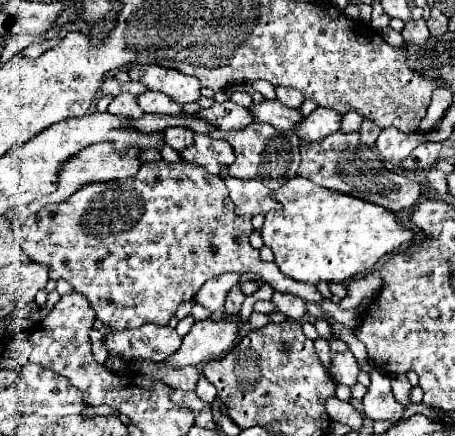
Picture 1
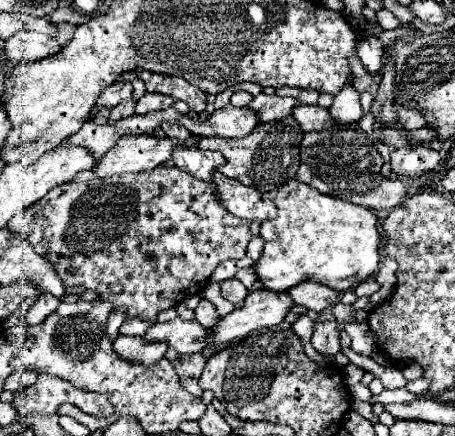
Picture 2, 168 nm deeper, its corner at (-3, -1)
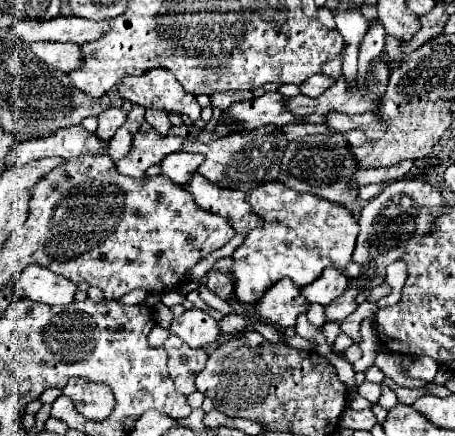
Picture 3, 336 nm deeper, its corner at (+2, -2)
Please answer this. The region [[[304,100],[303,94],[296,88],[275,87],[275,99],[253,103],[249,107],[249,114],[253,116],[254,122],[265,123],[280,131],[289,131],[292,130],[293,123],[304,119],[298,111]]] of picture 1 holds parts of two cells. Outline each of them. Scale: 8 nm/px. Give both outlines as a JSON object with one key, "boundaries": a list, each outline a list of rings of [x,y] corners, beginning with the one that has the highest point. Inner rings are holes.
{"boundaries":[[[[275,87],[275,100],[279,100],[288,108],[298,109],[304,102],[301,92],[292,87]]],[[[264,100],[259,104],[252,104],[249,107],[249,114],[253,116],[253,121],[265,123],[280,131],[289,131],[293,128],[293,123],[298,123],[304,119],[298,109],[288,108],[279,100]]]]}

